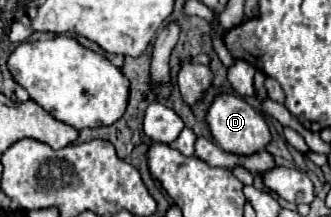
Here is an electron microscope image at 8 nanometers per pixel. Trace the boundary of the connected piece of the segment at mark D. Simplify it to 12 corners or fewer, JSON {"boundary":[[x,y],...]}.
{"boundary":[[216,96],[210,132],[224,152],[252,156],[272,140],[240,96]]}

